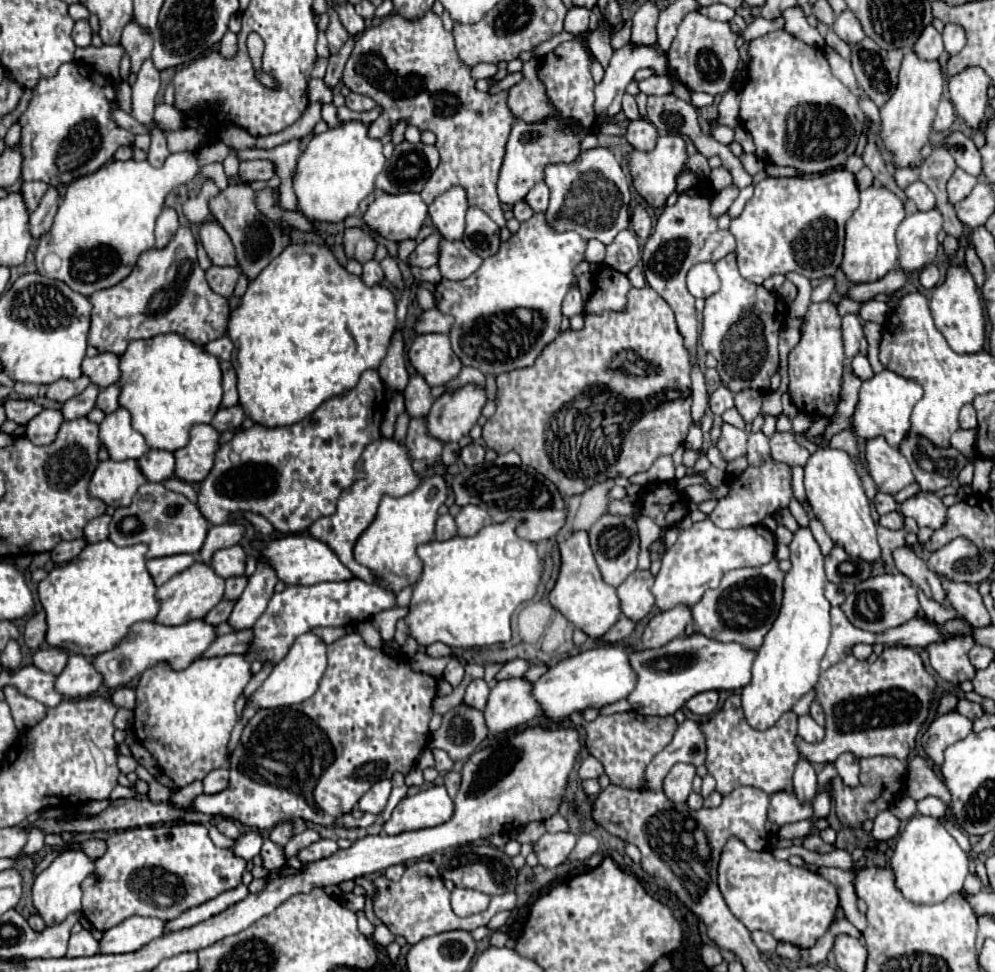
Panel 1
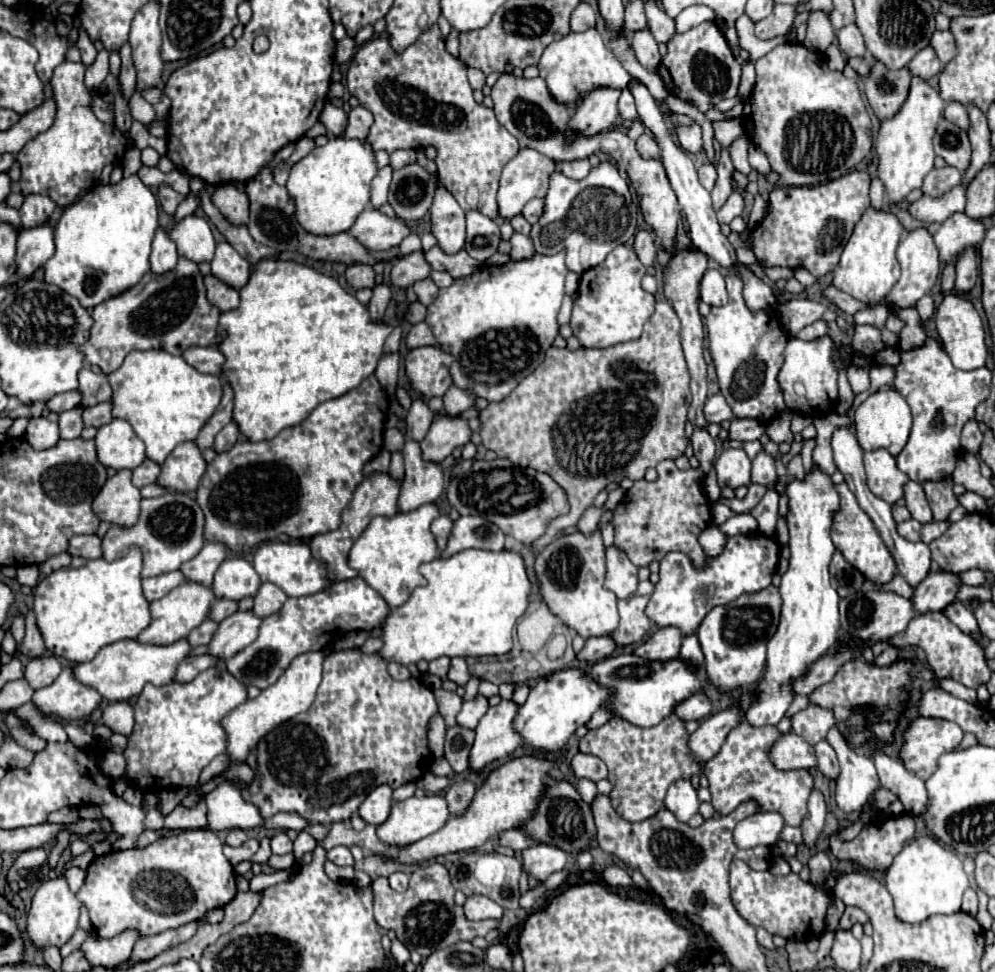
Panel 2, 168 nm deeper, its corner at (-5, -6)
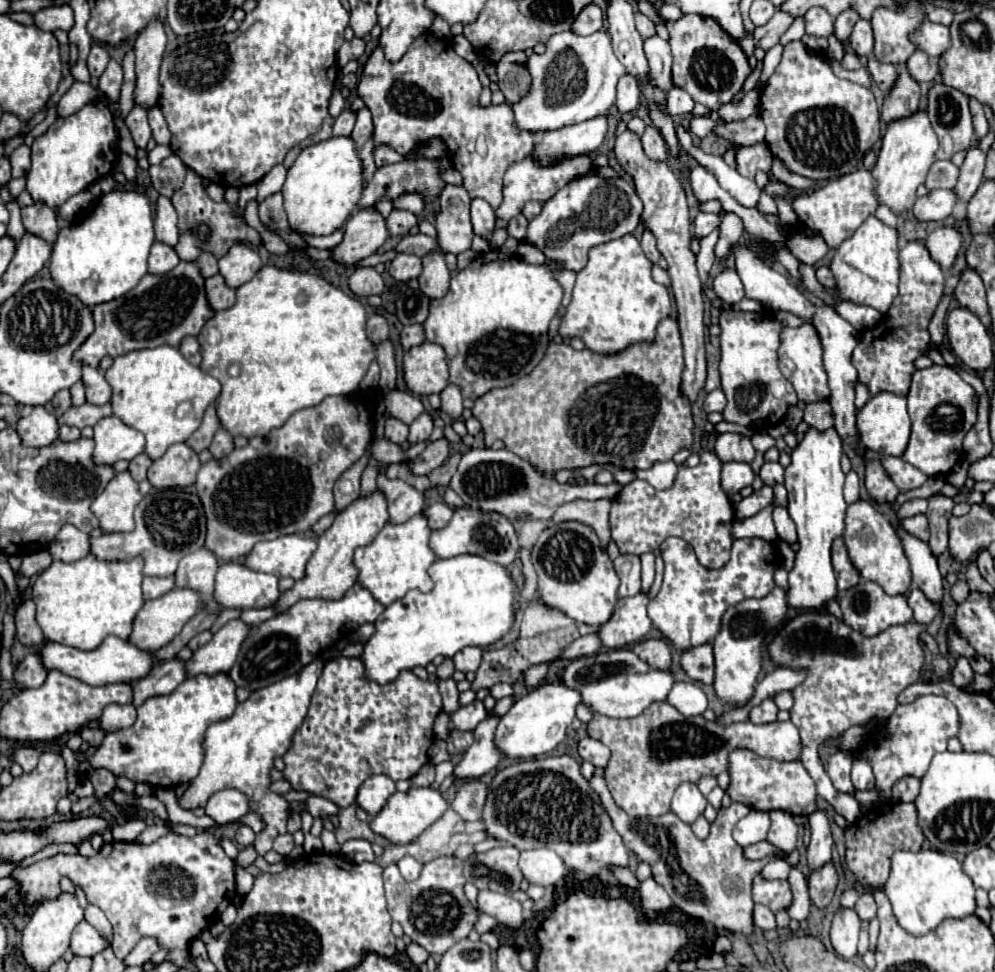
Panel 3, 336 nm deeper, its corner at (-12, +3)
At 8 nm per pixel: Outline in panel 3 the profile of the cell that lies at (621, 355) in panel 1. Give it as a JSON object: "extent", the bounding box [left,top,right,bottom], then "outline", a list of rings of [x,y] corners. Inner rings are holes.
{"extent":[472,317,694,471],"outline":[[[674,317],[662,319],[652,343],[640,341],[624,351],[602,355],[590,349],[576,351],[566,343],[550,343],[538,367],[504,389],[478,397],[472,413],[482,423],[486,445],[502,439],[506,449],[530,461],[538,471],[582,469],[590,465],[616,465],[624,469],[650,469],[658,461],[670,461],[682,447],[690,447],[694,421],[690,401],[682,393],[682,337]]]}

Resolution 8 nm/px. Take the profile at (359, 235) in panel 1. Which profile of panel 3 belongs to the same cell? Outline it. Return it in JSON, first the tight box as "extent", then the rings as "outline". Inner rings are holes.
{"extent":[348,267,384,295],"outline":[[[356,267],[348,279],[352,293],[356,295],[380,295],[384,289],[384,281],[374,267]]]}

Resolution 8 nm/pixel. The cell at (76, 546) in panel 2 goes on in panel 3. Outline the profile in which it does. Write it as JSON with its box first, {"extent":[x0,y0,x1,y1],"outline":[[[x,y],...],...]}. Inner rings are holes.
{"extent":[48,525,90,561],"outline":[[[64,525],[48,551],[56,561],[78,561],[90,555],[90,535],[86,531],[78,531],[74,525]]]}

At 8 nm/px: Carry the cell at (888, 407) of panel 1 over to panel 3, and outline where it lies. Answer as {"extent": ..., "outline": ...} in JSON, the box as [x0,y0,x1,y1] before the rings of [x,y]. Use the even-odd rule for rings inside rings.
{"extent":[856,391,910,457],"outline":[[[882,391],[868,399],[868,403],[856,413],[856,419],[858,419],[856,425],[860,431],[860,443],[866,449],[876,451],[880,455],[902,457],[902,453],[908,445],[908,437],[910,437],[910,417],[906,411],[906,397]]]}

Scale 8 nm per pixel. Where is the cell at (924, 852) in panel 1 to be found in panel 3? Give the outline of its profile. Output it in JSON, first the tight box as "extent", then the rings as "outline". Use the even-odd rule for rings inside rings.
{"extent":[884,849,976,935],"outline":[[[920,849],[920,851],[896,851],[892,855],[890,877],[884,883],[884,891],[894,907],[894,915],[902,929],[912,935],[924,935],[938,927],[946,917],[966,917],[976,909],[974,883],[962,871],[962,861],[950,853]]]}

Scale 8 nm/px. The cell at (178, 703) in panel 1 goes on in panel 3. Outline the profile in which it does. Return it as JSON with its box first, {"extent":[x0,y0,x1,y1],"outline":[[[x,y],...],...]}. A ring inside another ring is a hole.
{"extent":[76,671,238,787],"outline":[[[220,671],[214,675],[196,675],[196,677],[188,677],[178,689],[174,689],[170,695],[154,695],[150,699],[146,699],[140,707],[138,707],[138,719],[132,727],[126,729],[118,729],[112,731],[104,737],[102,745],[98,751],[94,751],[92,755],[86,755],[82,751],[76,751],[78,761],[84,763],[88,759],[88,763],[98,769],[104,767],[108,771],[112,771],[116,777],[126,777],[134,783],[148,783],[152,787],[176,787],[180,783],[186,783],[190,779],[194,779],[204,763],[204,735],[208,725],[212,725],[214,721],[220,721],[224,717],[230,717],[236,709],[238,701],[236,701],[236,685],[230,679],[228,673]]]}

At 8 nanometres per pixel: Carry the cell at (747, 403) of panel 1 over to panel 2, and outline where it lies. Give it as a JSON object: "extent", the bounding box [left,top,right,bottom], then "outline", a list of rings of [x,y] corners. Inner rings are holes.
{"extent":[729,420,765,442],"outline":[[[731,420],[729,440],[741,440],[741,442],[759,440],[763,432],[765,432],[765,426],[759,424],[757,420]]]}

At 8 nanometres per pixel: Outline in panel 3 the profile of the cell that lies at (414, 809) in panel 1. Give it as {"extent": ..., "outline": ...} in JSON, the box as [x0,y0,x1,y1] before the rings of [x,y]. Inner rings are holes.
{"extent":[370,787,448,843],"outline":[[[410,787],[406,793],[396,791],[386,807],[372,819],[370,827],[374,833],[386,837],[392,843],[410,843],[420,837],[422,831],[426,831],[432,823],[436,823],[444,811],[448,809],[448,801],[442,797],[440,791],[430,789],[430,787]]]}

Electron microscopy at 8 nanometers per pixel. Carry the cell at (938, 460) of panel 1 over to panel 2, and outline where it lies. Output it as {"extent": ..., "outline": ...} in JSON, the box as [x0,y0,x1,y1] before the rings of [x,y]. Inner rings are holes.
{"extent":[923,478,959,522],"outline":[[[951,478],[935,484],[935,482],[927,482],[923,484],[925,488],[925,496],[927,496],[927,502],[931,506],[931,512],[933,512],[933,520],[931,522],[941,522],[941,520],[947,520],[949,512],[959,504],[955,494],[953,494],[953,482]]]}

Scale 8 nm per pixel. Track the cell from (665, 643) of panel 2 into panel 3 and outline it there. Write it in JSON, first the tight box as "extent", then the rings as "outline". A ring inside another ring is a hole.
{"extent":[632,639,672,669],"outline":[[[646,639],[632,647],[632,651],[654,669],[668,669],[672,663],[670,645],[664,639]]]}

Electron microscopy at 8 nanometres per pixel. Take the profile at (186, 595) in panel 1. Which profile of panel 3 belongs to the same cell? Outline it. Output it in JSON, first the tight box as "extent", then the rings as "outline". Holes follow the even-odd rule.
{"extent":[128,587,202,651],"outline":[[[178,587],[168,591],[166,595],[162,595],[158,599],[146,601],[144,607],[140,609],[140,613],[134,619],[134,631],[128,637],[130,643],[134,643],[136,647],[140,647],[144,651],[158,651],[158,649],[162,649],[200,611],[200,605],[202,605],[202,595],[198,591],[194,591],[194,589],[178,589]]]}

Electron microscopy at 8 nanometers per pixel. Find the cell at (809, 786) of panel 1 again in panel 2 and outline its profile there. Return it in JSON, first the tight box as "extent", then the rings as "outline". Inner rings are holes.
{"extent":[801,790,827,848],"outline":[[[813,790],[811,796],[809,796],[809,810],[803,818],[803,824],[801,824],[801,830],[803,830],[803,844],[807,848],[813,848],[821,830],[823,830],[823,824],[825,824],[825,816],[827,816],[827,808],[825,808],[825,800],[823,800],[823,794],[819,790]]]}

